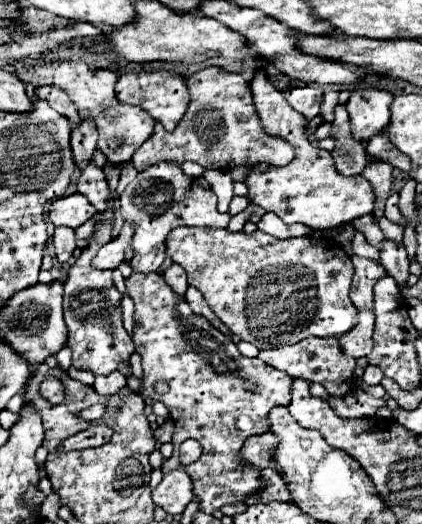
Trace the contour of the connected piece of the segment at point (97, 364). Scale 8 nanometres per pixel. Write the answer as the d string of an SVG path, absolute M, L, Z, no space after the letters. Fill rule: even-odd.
M109 197L107 209L95 215L93 235L91 239L87 239L87 247L79 255L77 263L69 269L67 283L65 283L65 297L63 297L63 313L65 313L67 329L69 329L67 345L73 351L73 365L77 369L93 371L95 375L109 375L111 371L121 371L123 375L131 373L127 361L129 361L129 355L135 351L131 337L123 329L123 315L121 315L123 295L117 291L111 279L111 271L93 267L93 257L97 255L99 247L107 243L107 239L111 239L113 221L115 221L115 215L113 215L115 201L117 201L115 197Z

